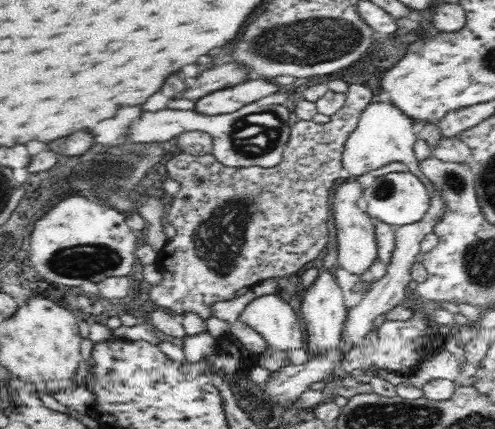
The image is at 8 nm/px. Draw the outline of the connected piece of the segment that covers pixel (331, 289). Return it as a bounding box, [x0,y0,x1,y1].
[299,268,347,355]

